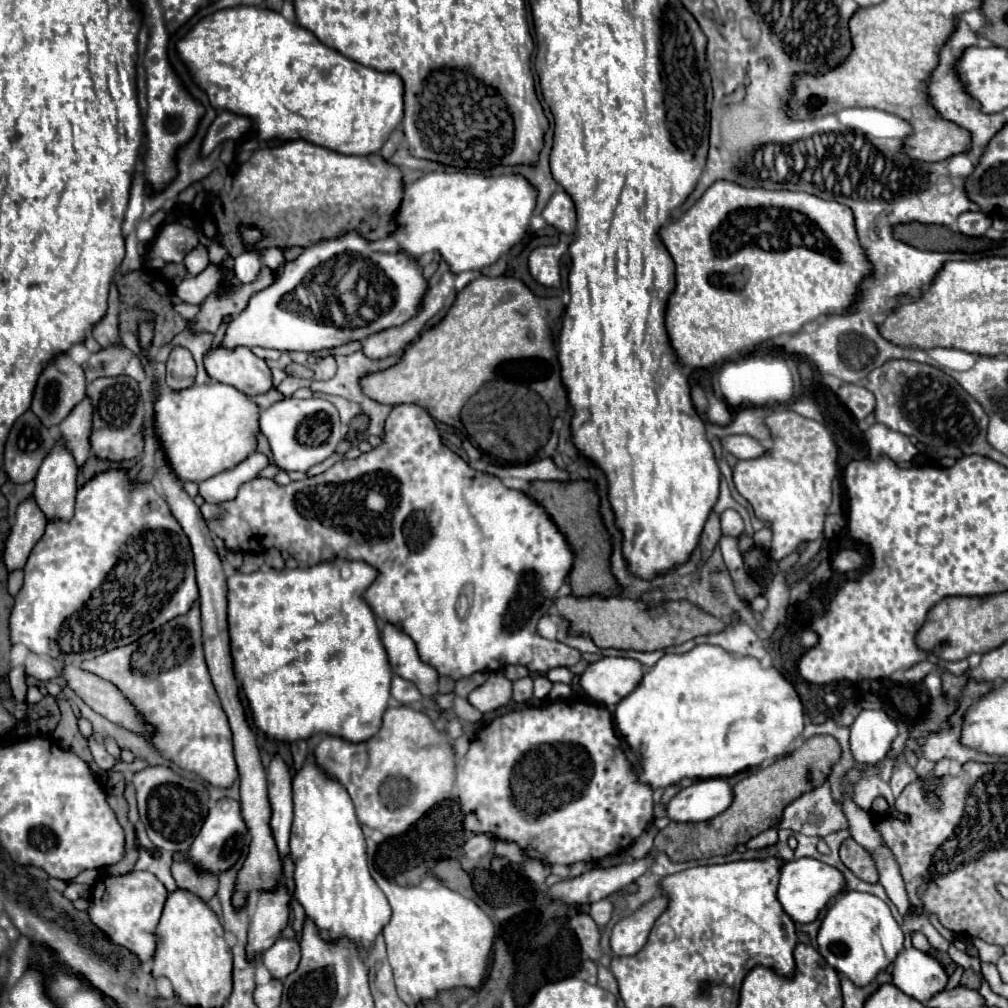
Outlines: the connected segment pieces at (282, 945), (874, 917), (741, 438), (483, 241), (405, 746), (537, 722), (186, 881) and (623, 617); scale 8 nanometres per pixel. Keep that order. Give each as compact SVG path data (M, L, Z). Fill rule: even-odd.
M278 939L264 955L262 965L274 979L284 979L296 971L300 963L300 945L294 939Z
M846 891L826 909L816 941L826 963L860 987L868 985L876 973L886 969L904 949L904 933L894 921L888 905L882 899L860 891Z
M726 435L720 439L720 443L736 459L754 459L766 451L766 447L750 435Z
M426 173L418 181L404 185L404 195L394 215L396 231L392 231L390 237L396 239L400 253L406 253L418 261L426 253L438 253L454 275L462 271L480 271L482 267L496 263L500 255L508 253L510 247L524 237L534 205L536 191L520 175L482 177L466 173Z
M394 705L388 707L382 719L380 731L364 743L346 743L340 737L324 737L318 741L318 745L312 749L312 755L316 759L316 765L334 781L338 781L350 795L356 817L367 843L367 855L373 858L378 846L394 835L404 833L414 821L418 821L434 803L450 797L452 785L454 785L454 751L448 743L446 735L436 731L432 721L406 705Z
M556 701L544 707L528 707L528 709L518 709L518 711L508 711L500 717L496 717L488 727L484 727L478 737L470 743L470 749L464 757L456 761L456 789L462 805L462 815L464 815L464 829L470 833L486 833L492 835L500 841L514 841L520 849L528 853L528 857L538 859L546 865L562 863L562 865L572 865L576 861L592 863L598 861L610 853L616 853L620 849L626 849L634 839L638 839L654 821L654 803L652 803L652 789L648 785L640 785L636 781L636 775L626 761L622 741L614 731L612 725L612 715L606 707L588 703L588 701Z
M188 861L186 863L174 863L172 875L176 879L178 889L184 889L192 895L196 895L202 901L210 901L216 893L216 877L204 871L196 871Z
M562 597L554 601L558 613L570 623L570 635L588 635L600 649L622 649L622 651L660 651L698 635L708 635L724 629L722 619L714 619L688 601L670 601L660 611L646 611L642 601L606 597Z

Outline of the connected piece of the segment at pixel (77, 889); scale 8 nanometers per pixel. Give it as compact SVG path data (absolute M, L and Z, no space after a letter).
M70 883L64 891L64 897L70 899L70 901L76 901L78 897L84 897L88 899L90 897L90 887L88 885L80 885L80 883Z

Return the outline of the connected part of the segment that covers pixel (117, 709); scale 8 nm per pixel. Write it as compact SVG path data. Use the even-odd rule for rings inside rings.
M66 665L62 669L62 677L66 685L96 713L106 717L108 721L136 733L146 735L152 727L146 727L136 713L134 705L122 697L122 693L106 679L100 679L98 675L92 675L90 671L84 671L74 665Z

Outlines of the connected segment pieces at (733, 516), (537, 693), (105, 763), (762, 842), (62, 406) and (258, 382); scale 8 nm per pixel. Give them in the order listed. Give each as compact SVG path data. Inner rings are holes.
M728 509L720 515L720 529L722 529L722 535L740 537L744 533L744 523L736 511Z
M538 675L534 677L534 697L536 699L544 699L552 689L552 683L544 677L544 675Z
M91 737L88 738L88 746L95 763L102 770L108 772L117 763L116 759L106 751L104 745L97 743Z
M768 829L760 835L756 835L754 839L750 839L746 843L748 849L764 849L764 847L770 847L770 845L776 845L778 843L778 829Z
M58 355L56 361L50 363L40 375L30 409L44 423L44 427L56 427L68 417L72 407L76 407L76 403L80 403L84 397L86 397L86 379L82 367L76 365L68 355Z
M218 347L214 351L208 351L204 365L210 379L224 385L232 385L248 397L264 395L274 387L270 367L248 347Z

